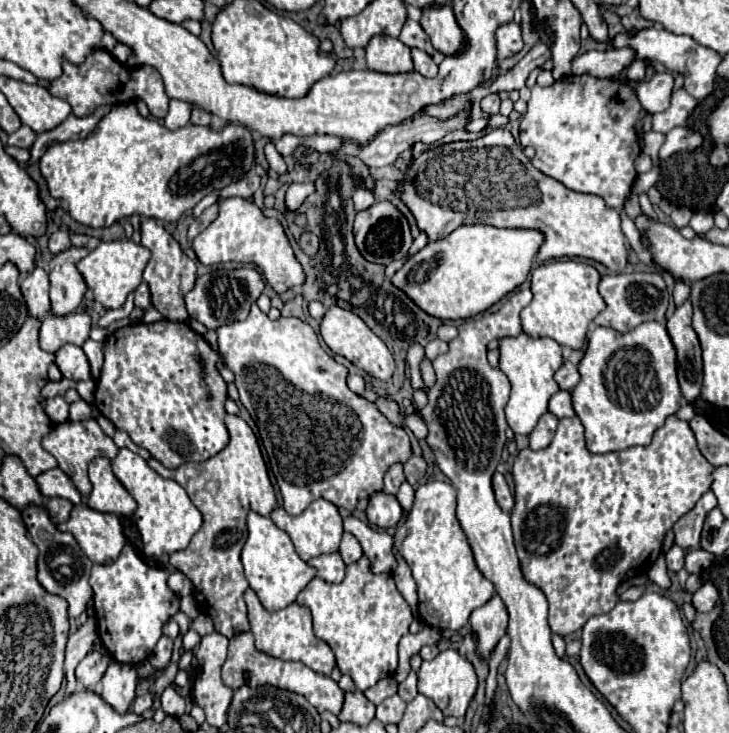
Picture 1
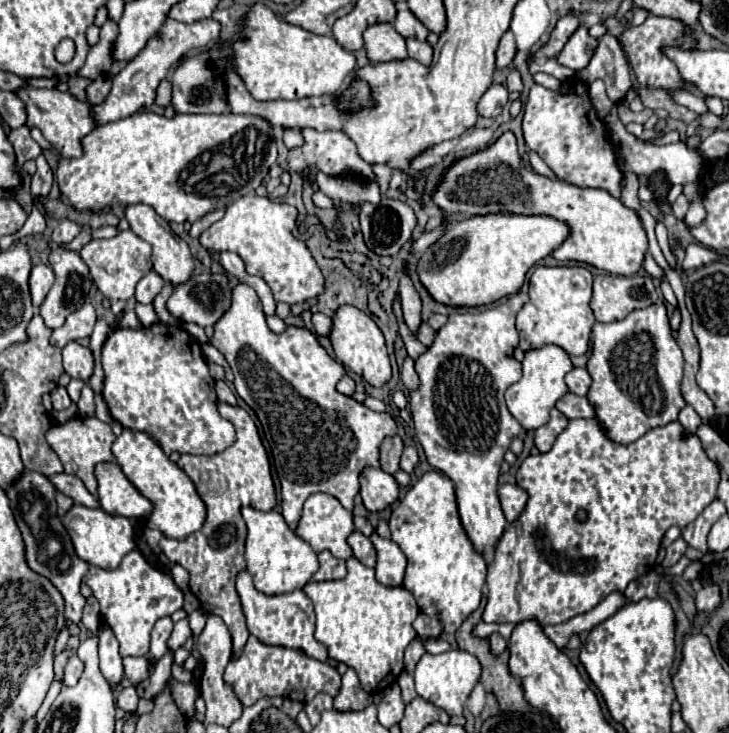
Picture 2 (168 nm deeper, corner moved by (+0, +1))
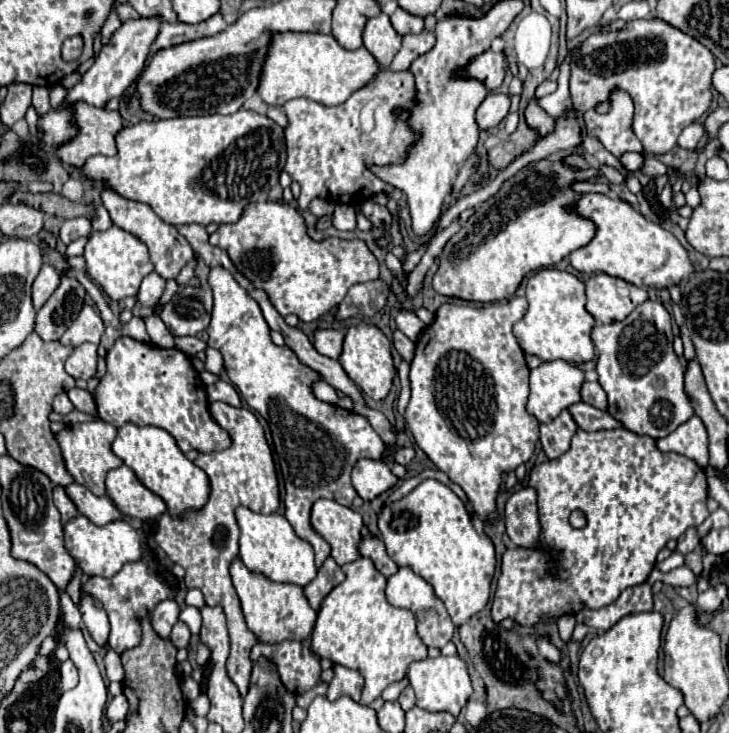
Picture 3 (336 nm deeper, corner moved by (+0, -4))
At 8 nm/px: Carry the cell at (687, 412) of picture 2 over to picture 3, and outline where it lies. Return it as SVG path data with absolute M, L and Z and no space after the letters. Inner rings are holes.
M693 415L689 421L679 425L671 435L657 441L661 451L673 451L693 459L699 467L707 467L709 451L707 451L707 431L703 421Z

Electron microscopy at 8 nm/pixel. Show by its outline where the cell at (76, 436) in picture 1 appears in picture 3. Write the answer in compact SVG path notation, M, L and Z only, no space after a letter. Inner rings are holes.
M103 421L79 423L79 425L71 425L71 427L65 427L63 431L59 431L55 435L55 441L61 447L65 467L69 471L69 475L73 477L73 481L79 485L85 485L93 495L103 495L107 471L123 465L123 461L117 455L113 455L113 451L111 451L111 443L115 441L115 427L109 423L103 423Z

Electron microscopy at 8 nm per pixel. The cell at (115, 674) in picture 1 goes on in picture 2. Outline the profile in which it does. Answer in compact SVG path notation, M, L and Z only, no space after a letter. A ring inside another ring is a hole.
M99 624L99 666L103 676L111 682L117 684L123 680L123 664L119 656L119 642L115 640L115 634L107 624Z

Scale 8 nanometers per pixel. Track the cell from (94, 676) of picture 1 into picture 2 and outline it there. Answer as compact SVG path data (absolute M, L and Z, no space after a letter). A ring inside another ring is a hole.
M71 656L67 666L65 666L65 678L63 678L63 684L65 686L75 686L81 678L81 672L83 672L83 662L77 658L77 656Z

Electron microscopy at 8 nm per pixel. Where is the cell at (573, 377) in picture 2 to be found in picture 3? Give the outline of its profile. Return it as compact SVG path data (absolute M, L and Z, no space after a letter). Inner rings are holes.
M585 381L585 383L581 385L581 391L579 391L579 393L581 393L581 401L585 401L585 403L597 407L597 409L605 409L605 407L607 407L607 395L605 395L605 391L601 389L599 383L589 383L589 381Z

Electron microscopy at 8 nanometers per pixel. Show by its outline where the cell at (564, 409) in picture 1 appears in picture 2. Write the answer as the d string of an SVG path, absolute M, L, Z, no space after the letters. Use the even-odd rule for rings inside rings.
M571 392L557 402L557 410L563 412L567 418L595 418L595 410L591 408L589 400Z

